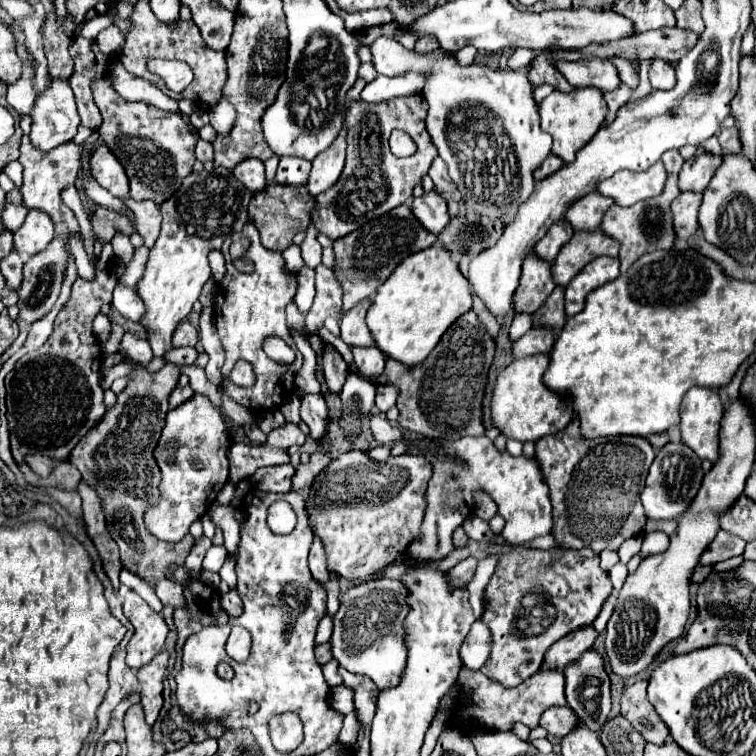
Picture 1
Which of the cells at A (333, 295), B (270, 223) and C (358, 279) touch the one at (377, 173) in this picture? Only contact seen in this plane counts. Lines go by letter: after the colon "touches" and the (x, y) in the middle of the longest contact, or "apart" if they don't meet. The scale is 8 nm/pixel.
A: apart
B: touches (311, 210)
C: touches (368, 221)

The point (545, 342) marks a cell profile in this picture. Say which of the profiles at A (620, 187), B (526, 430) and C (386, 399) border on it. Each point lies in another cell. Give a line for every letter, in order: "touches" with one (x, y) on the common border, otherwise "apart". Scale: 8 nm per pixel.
A: apart
B: touches (530, 355)
C: apart

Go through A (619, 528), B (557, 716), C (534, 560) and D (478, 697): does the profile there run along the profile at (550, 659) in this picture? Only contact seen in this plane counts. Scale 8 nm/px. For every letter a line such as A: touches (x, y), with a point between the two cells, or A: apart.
A: apart
B: apart
C: touches (557, 641)
D: touches (551, 670)

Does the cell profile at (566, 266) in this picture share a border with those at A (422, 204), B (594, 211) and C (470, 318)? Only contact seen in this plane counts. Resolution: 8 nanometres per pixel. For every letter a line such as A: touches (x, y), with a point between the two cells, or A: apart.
A: apart
B: touches (586, 231)
C: apart

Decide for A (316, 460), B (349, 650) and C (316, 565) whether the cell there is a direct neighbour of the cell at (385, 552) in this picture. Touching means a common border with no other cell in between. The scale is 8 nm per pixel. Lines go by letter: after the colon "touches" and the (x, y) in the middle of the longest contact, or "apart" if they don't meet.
A: touches (317, 475)
B: touches (362, 580)
C: touches (324, 552)

